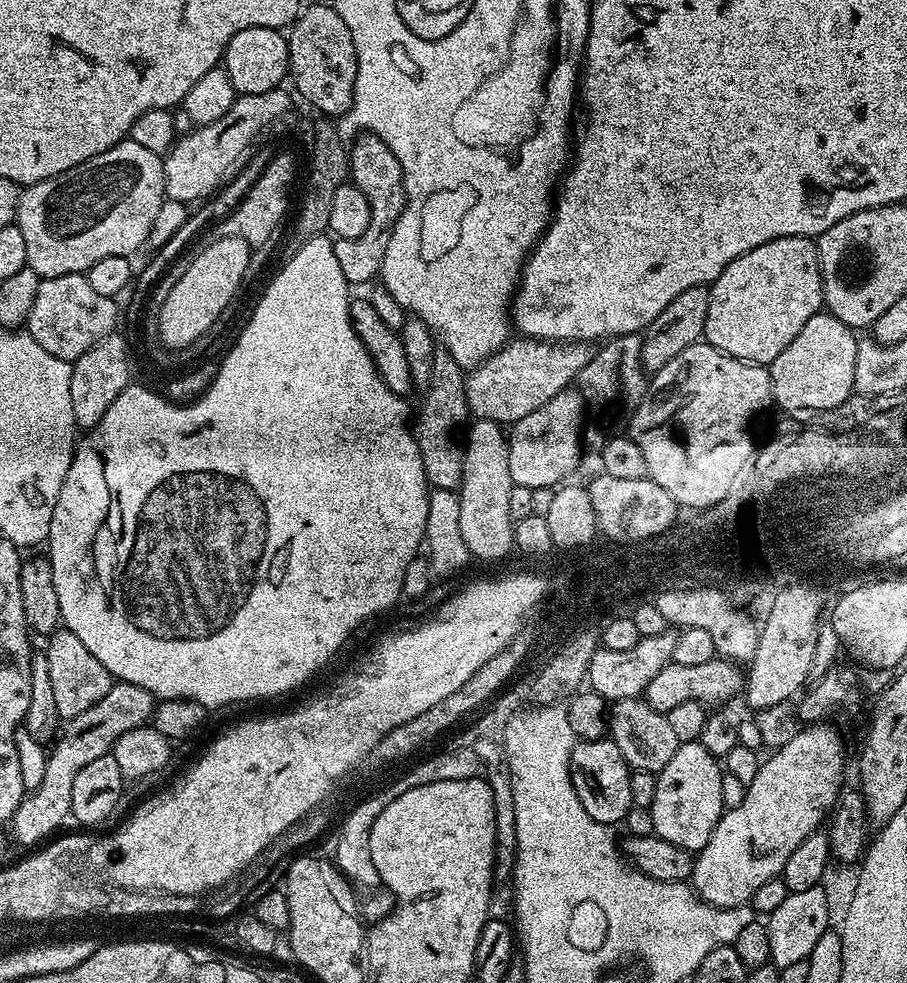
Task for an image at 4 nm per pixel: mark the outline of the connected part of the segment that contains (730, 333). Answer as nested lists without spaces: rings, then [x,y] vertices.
[[[787,236],[786,238],[774,238],[762,246],[754,246],[754,250],[734,258],[730,262],[730,266],[726,266],[726,270],[722,270],[722,274],[718,274],[718,278],[708,288],[708,293],[710,294],[710,310],[706,310],[706,326],[703,334],[706,343],[739,360],[771,366],[774,358],[778,358],[778,354],[782,354],[782,350],[786,350],[786,346],[790,346],[790,342],[794,342],[794,337],[801,332],[802,326],[806,326],[806,322],[810,322],[810,318],[814,318],[814,314],[824,308],[824,283],[820,273],[820,255],[816,249],[816,240],[810,236]]]

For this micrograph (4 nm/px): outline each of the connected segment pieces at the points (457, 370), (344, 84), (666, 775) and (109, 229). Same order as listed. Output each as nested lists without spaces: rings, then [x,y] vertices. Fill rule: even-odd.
[[[438,350],[434,354],[433,372],[430,382],[423,393],[424,405],[420,408],[420,417],[414,420],[414,435],[420,451],[420,461],[424,467],[424,476],[432,488],[459,489],[462,482],[464,449],[461,437],[456,435],[465,427],[464,416],[469,415],[464,389],[465,369],[458,366],[451,354]]]
[[[331,3],[311,4],[296,17],[286,36],[290,80],[296,83],[306,103],[313,104],[325,117],[338,118],[352,108],[354,82],[358,74],[354,38]]]
[[[699,742],[681,744],[674,758],[666,762],[666,766],[656,777],[654,802],[650,809],[653,833],[666,842],[672,842],[674,846],[682,846],[687,852],[693,854],[701,852],[706,842],[710,842],[710,834],[714,834],[714,826],[718,826],[721,816],[726,811],[722,802],[723,777],[721,761],[712,756],[710,750],[706,750],[706,746],[702,746]]]
[[[131,138],[121,140],[119,144],[114,145],[110,150],[106,150],[102,154],[98,154],[94,158],[90,158],[54,178],[43,180],[37,184],[29,184],[20,193],[18,214],[16,215],[16,225],[18,230],[22,230],[26,241],[28,267],[33,268],[41,278],[58,278],[62,274],[87,273],[88,268],[94,266],[94,262],[98,262],[101,258],[131,257],[132,252],[141,251],[144,248],[144,242],[150,234],[150,226],[154,226],[154,218],[158,214],[158,206],[162,206],[164,199],[166,197],[164,194],[164,161],[162,157],[142,146],[138,146],[138,142],[134,142]]]

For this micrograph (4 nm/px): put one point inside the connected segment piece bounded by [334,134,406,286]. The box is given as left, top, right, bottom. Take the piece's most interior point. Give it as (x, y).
(373, 168)

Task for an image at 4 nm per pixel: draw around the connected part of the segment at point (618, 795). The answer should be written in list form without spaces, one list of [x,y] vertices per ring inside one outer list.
[[[610,738],[581,740],[572,747],[572,785],[578,794],[578,802],[586,806],[586,814],[609,826],[623,821],[630,809],[630,778],[632,772],[622,758],[622,750]]]

